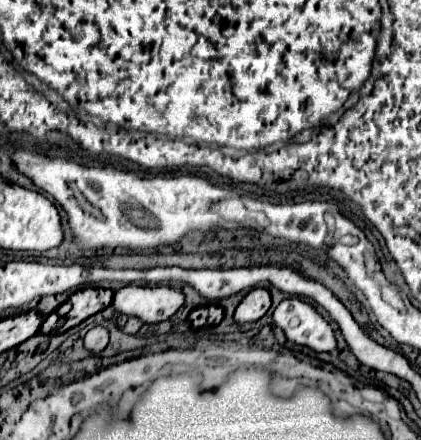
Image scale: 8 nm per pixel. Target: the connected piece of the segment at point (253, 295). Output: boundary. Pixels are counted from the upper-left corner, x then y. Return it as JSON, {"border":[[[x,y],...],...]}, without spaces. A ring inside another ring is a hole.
{"border":[[[267,288],[251,290],[235,310],[235,322],[255,322],[271,308],[271,294]]]}

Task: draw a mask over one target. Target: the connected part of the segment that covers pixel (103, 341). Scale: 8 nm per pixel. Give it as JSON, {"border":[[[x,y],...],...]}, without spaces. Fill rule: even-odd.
{"border":[[[95,326],[85,336],[85,348],[91,352],[101,352],[109,342],[109,332],[105,326]]]}

